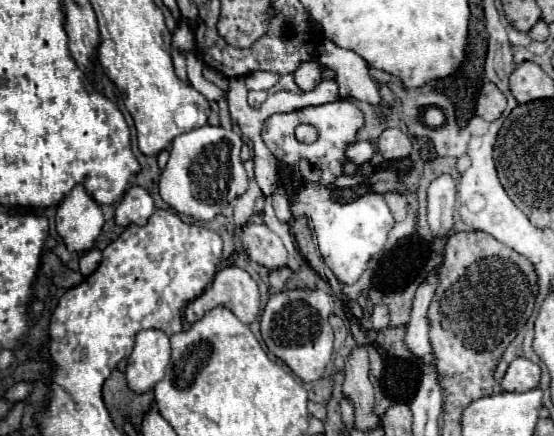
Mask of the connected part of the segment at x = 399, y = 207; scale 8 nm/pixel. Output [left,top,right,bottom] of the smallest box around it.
[386,193,406,221]

